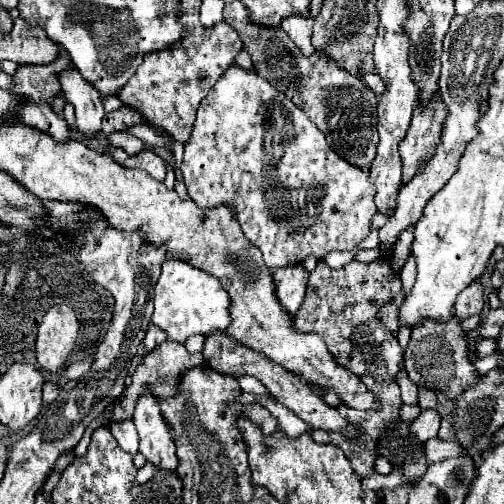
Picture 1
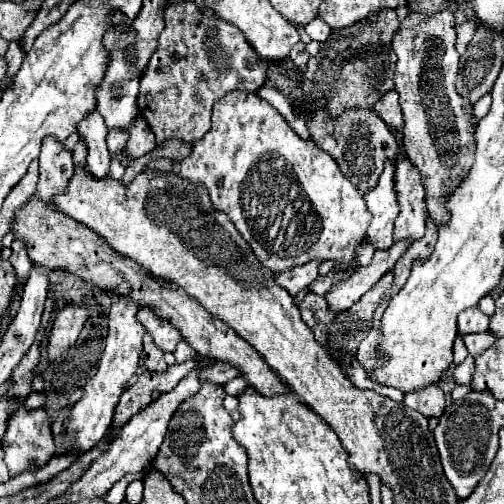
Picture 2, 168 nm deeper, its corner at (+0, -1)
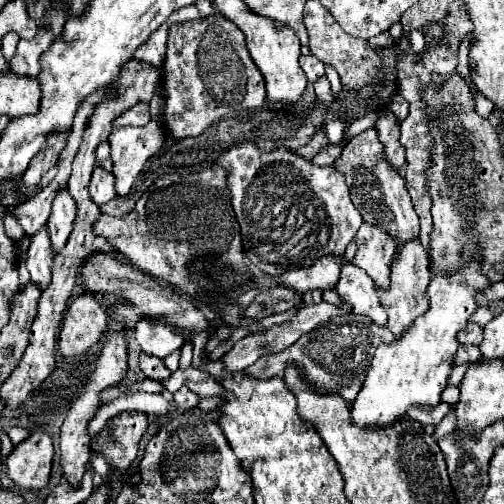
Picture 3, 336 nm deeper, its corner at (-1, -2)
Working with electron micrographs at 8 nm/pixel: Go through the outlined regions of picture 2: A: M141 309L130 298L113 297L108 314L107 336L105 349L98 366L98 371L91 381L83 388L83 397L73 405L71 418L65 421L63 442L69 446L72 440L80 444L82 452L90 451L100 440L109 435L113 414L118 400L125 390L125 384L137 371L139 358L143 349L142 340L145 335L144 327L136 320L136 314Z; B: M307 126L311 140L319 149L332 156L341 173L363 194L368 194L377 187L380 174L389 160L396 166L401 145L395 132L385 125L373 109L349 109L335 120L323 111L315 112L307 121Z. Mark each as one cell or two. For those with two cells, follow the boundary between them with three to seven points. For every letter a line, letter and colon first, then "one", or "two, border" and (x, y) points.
A: one
B: one

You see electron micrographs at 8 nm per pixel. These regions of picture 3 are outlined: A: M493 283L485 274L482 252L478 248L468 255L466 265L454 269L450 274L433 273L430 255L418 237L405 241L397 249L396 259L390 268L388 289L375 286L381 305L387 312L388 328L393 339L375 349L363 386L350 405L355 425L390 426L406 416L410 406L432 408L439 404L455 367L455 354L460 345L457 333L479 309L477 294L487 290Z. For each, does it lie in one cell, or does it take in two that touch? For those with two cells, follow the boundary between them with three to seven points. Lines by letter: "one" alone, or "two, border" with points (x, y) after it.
A: two, border (433, 273), (425, 289), (428, 302), (426, 309), (398, 335), (393, 337)

